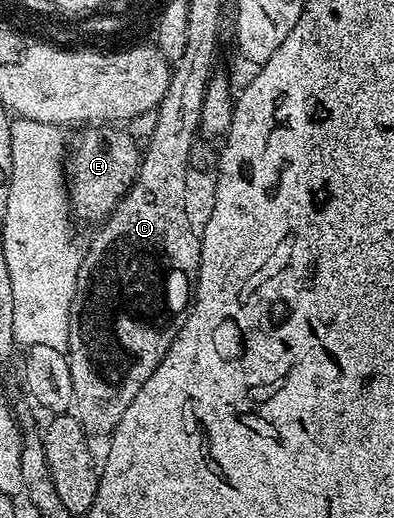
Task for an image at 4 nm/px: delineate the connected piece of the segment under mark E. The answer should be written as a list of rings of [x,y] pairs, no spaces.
[[[87,126],[69,144],[65,180],[69,185],[71,209],[83,220],[102,221],[111,215],[119,200],[135,181],[141,161],[141,144],[119,126]]]

